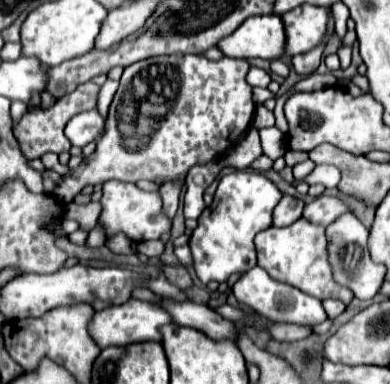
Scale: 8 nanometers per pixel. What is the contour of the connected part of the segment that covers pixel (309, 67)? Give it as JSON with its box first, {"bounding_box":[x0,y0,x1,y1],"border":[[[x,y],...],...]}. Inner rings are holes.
{"bounding_box":[293,40,327,74],"border":[[[323,40],[323,42],[317,46],[317,48],[313,48],[311,52],[307,52],[307,54],[297,54],[297,56],[293,58],[293,68],[297,70],[297,74],[313,74],[313,72],[317,70],[326,43],[327,40]]]}

